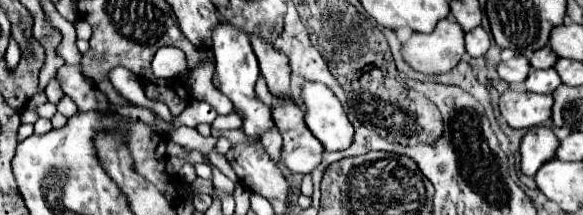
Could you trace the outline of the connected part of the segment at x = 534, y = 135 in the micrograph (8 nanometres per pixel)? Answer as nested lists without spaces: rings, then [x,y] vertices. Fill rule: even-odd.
[[[533,127],[521,141],[521,171],[533,177],[539,167],[555,157],[557,135],[549,127]]]

